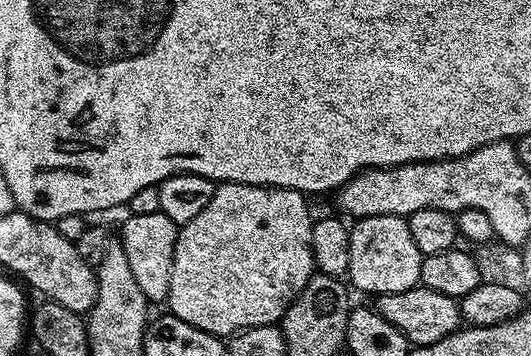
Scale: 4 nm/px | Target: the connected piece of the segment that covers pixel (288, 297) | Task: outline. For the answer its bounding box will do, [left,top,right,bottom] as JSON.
[165,181,316,339]

